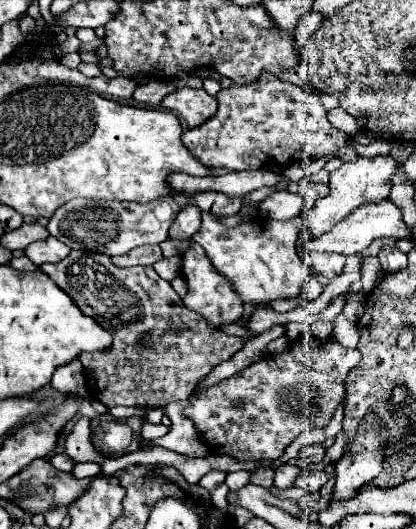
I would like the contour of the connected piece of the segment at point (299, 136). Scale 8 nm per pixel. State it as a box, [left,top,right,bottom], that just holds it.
[182,74,348,170]

